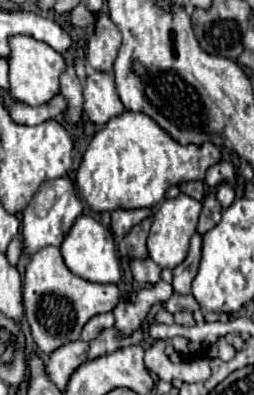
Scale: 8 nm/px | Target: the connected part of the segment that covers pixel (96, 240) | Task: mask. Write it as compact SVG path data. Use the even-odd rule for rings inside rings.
M81 214L79 218L75 218L75 224L71 226L71 230L67 232L61 244L61 254L67 268L85 280L107 284L107 282L119 282L121 278L121 270L117 262L117 248L115 248L115 240L111 232L87 214Z

